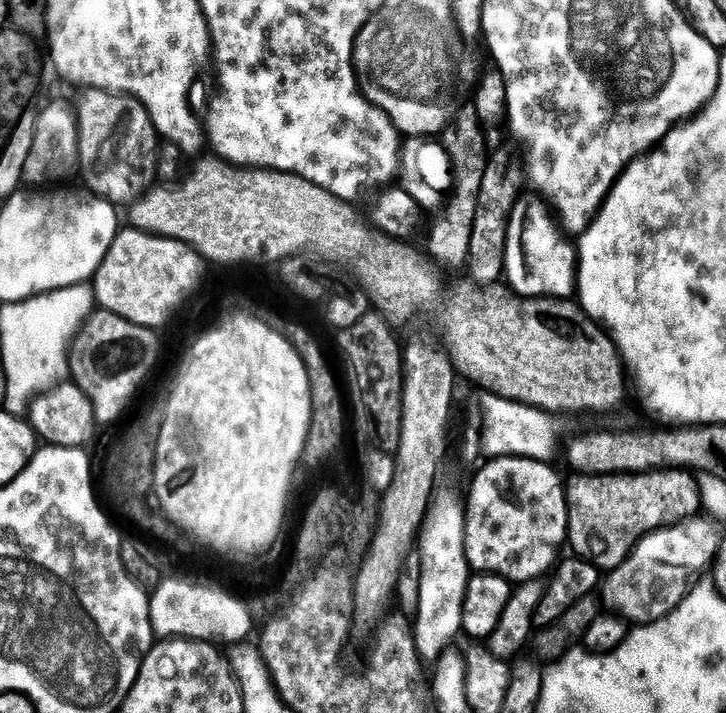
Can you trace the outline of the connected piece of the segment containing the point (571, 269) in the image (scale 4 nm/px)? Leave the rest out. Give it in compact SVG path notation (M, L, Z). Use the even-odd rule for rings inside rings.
M542 205L533 208L513 207L512 217L508 220L507 243L520 243L528 248L525 240L532 240L532 252L525 252L520 260L532 260L532 280L536 280L536 292L543 292L549 297L551 292L567 292L570 298L578 292L578 248L562 231L557 217L547 212ZM572 241L572 244L571 242Z

